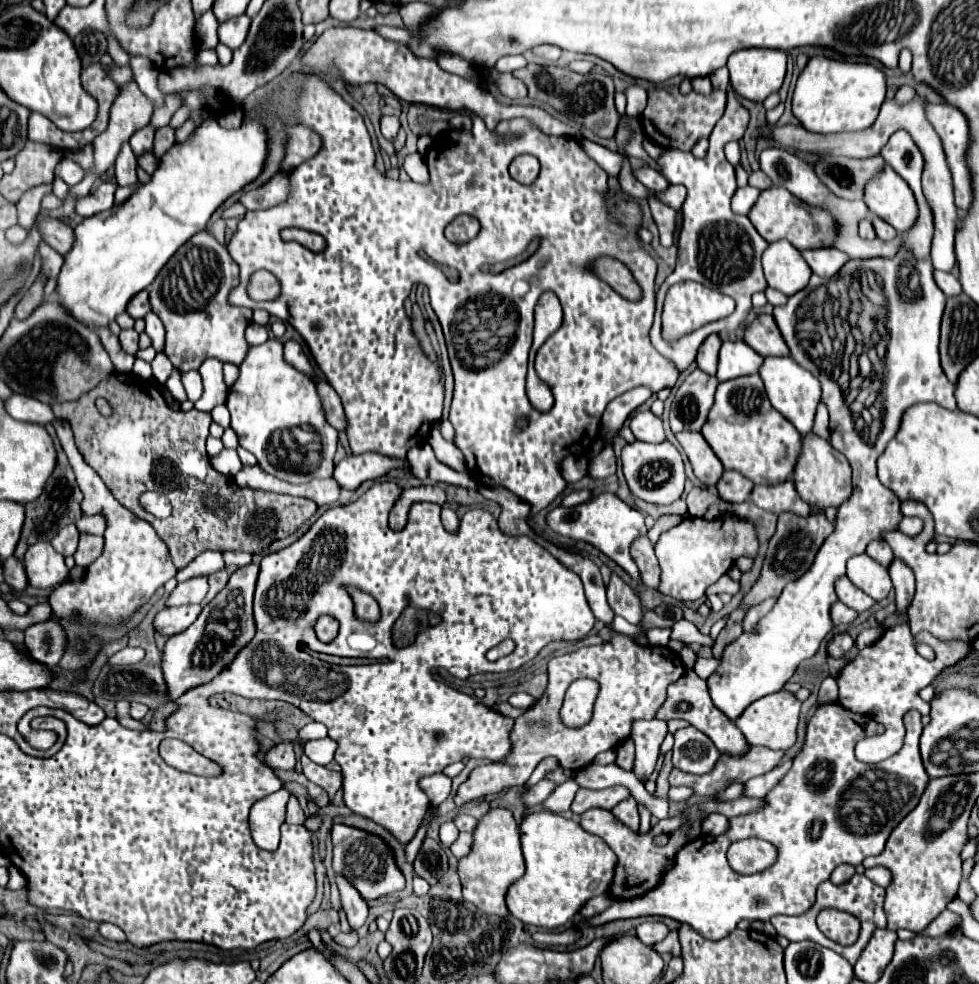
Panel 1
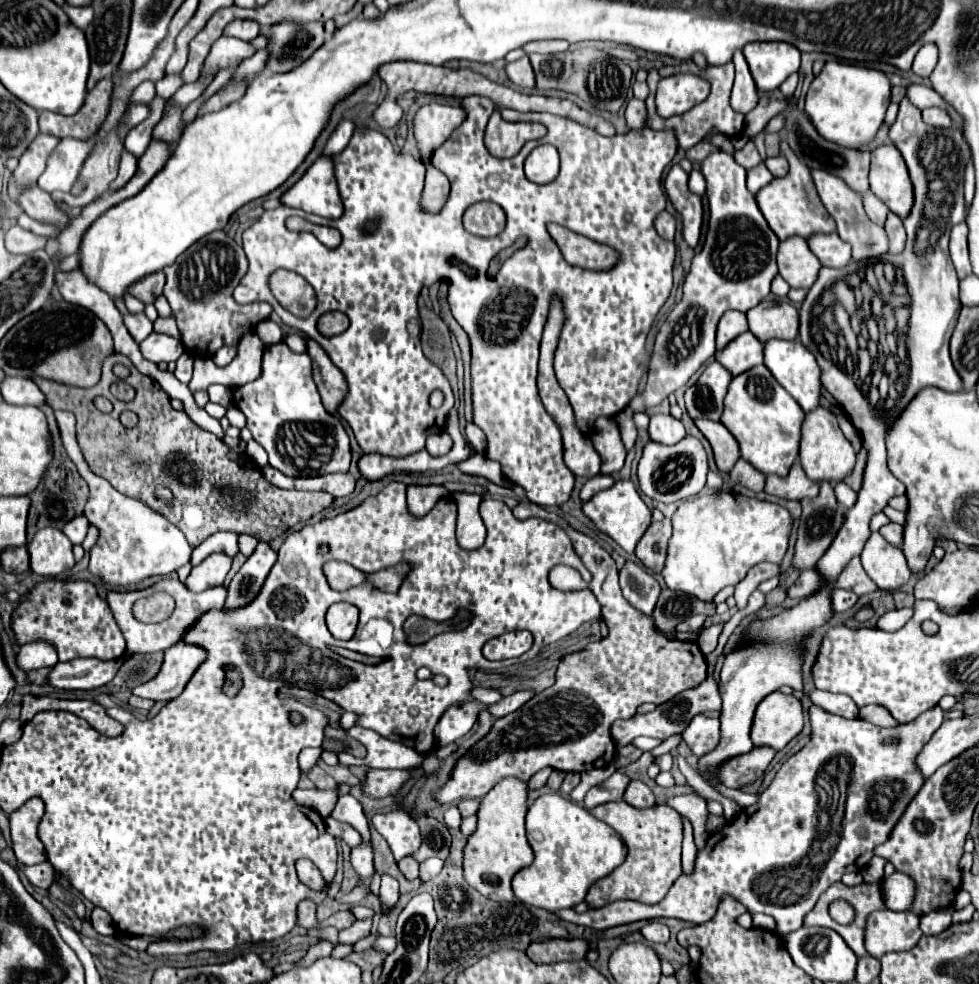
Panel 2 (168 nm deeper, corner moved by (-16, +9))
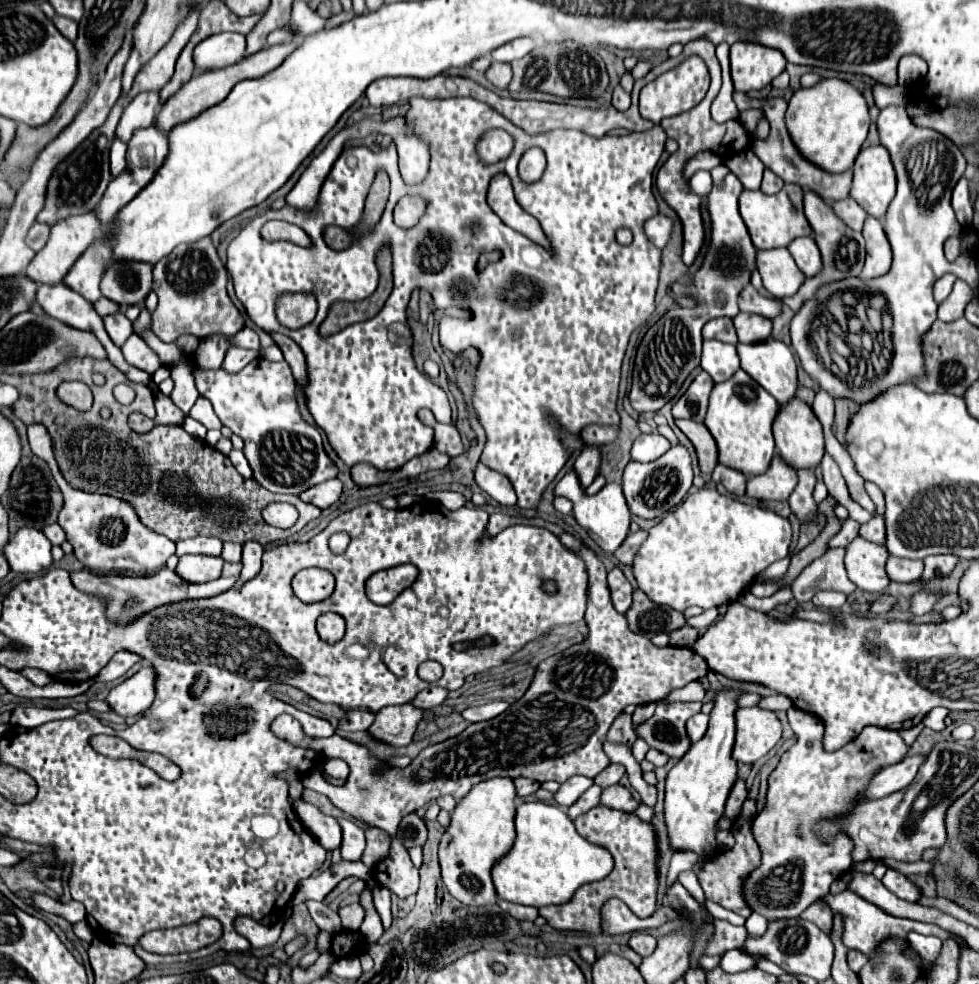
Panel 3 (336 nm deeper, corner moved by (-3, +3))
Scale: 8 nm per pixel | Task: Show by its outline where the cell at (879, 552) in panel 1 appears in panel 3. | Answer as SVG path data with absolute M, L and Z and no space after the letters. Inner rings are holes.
M873 516L859 528L859 536L877 544L885 544L885 522L881 516Z

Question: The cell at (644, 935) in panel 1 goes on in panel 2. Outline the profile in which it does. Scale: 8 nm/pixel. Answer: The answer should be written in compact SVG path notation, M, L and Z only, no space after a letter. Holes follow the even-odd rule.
M648 922L648 924L642 928L642 934L644 934L646 940L666 942L666 940L668 940L668 926L662 924L662 922Z

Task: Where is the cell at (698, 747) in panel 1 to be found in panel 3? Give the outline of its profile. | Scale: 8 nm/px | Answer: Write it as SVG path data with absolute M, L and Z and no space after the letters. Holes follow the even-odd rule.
M699 712L699 714L695 714L693 718L687 720L687 732L689 732L691 742L703 738L703 734L707 730L707 722L709 722L709 716L703 714L703 712Z

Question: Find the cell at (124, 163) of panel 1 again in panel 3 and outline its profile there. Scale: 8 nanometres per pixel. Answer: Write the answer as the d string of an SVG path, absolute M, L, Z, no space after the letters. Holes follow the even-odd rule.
M141 92L141 94L137 94L121 114L121 120L117 124L117 136L123 142L127 142L131 138L133 130L153 126L159 106L161 106L159 92Z

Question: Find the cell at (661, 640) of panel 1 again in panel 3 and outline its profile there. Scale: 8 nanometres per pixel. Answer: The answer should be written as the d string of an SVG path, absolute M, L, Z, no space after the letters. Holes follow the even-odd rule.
M683 626L683 628L679 628L679 630L675 630L671 634L671 644L673 646L689 646L691 648L697 638L699 638L699 632L695 628Z

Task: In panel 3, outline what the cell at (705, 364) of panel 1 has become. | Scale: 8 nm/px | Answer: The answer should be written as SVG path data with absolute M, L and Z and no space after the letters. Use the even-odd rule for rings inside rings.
M713 318L703 326L703 338L705 340L721 340L727 344L737 344L737 334L733 328L731 318Z

